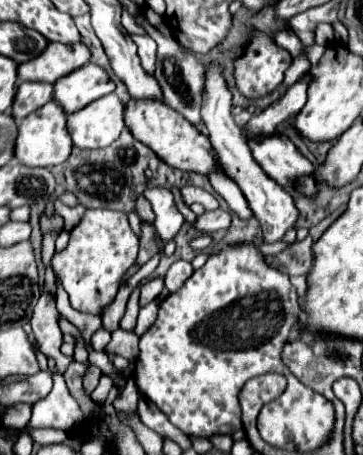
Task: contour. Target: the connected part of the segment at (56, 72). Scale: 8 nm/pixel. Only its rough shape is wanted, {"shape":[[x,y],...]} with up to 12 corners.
{"shape":[[50,42],[18,66],[18,82],[56,82],[90,60],[82,44]]}

